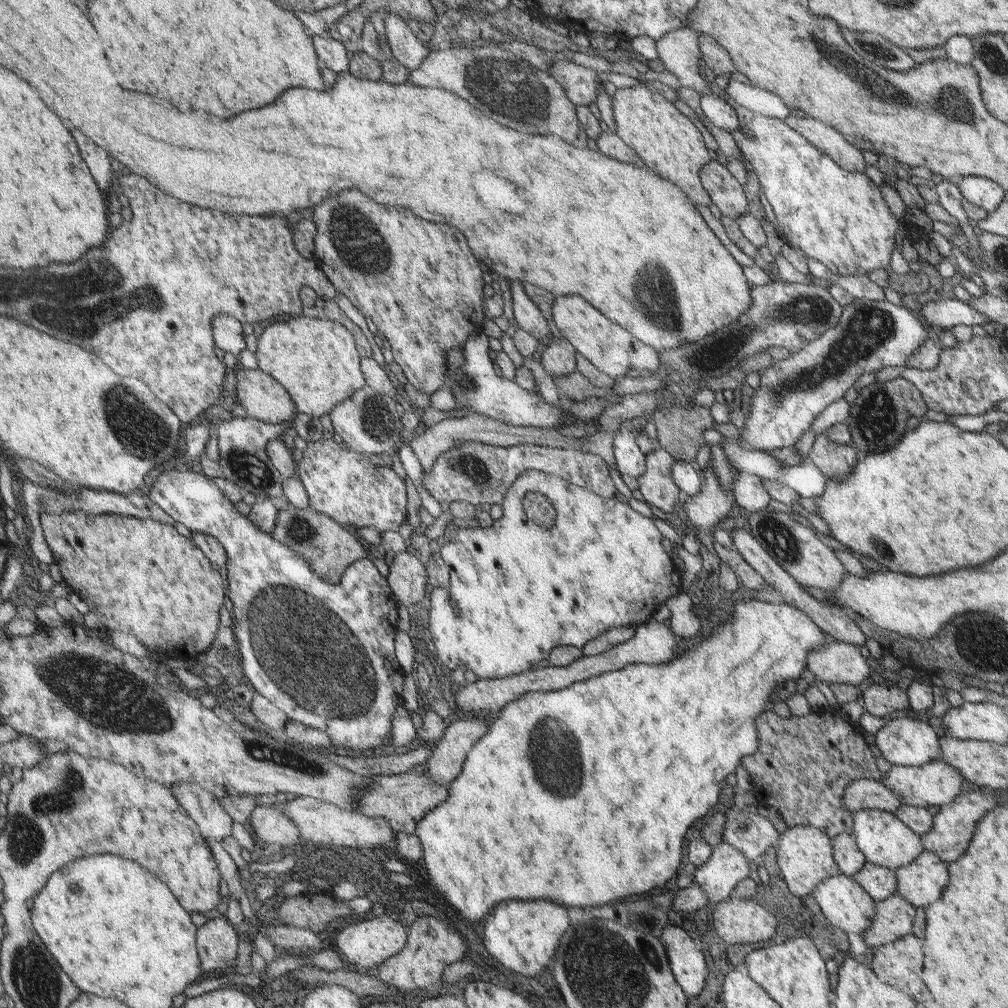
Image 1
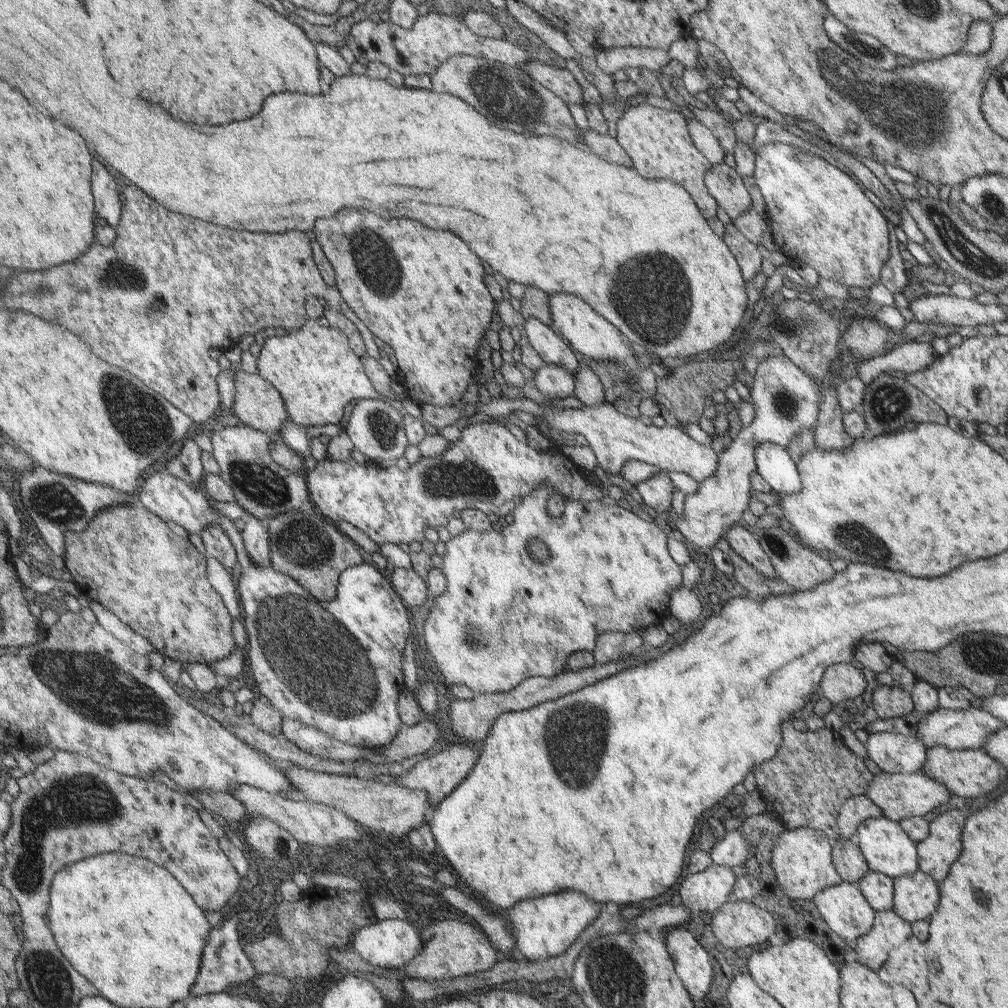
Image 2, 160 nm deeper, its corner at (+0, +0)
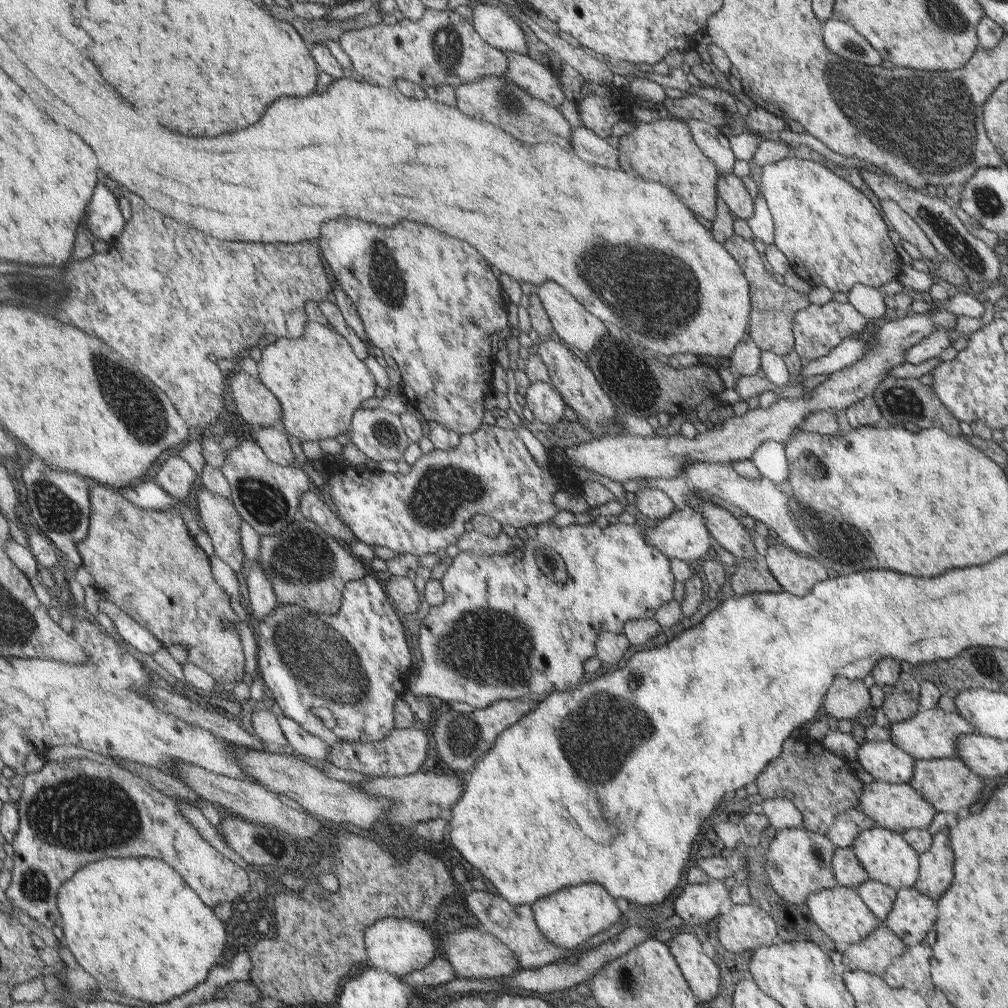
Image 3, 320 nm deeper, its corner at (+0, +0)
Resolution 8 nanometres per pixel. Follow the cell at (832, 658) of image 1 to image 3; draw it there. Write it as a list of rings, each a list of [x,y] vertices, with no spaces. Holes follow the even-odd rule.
[[[845,678],[835,680],[835,688],[831,688],[831,692],[827,692],[827,700],[823,700],[823,708],[826,714],[833,716],[835,720],[849,720],[859,716],[865,708],[869,706],[869,692],[861,682],[849,682]]]

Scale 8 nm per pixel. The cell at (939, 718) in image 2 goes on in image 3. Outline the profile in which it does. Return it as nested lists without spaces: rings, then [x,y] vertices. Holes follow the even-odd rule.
[[[935,707],[920,710],[918,715],[901,723],[890,723],[889,741],[893,742],[903,752],[911,755],[915,762],[931,759],[950,758],[954,754],[955,741],[958,736],[975,733],[974,726],[957,713],[946,713]]]

